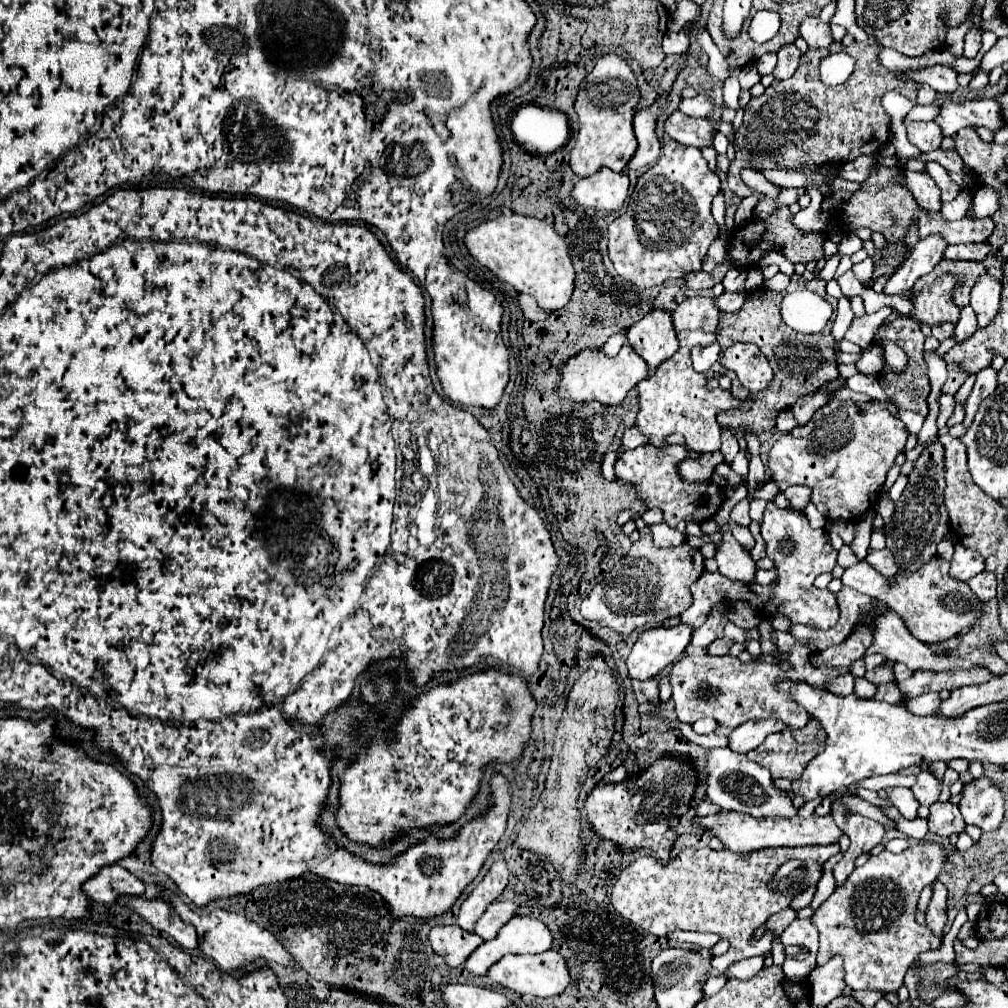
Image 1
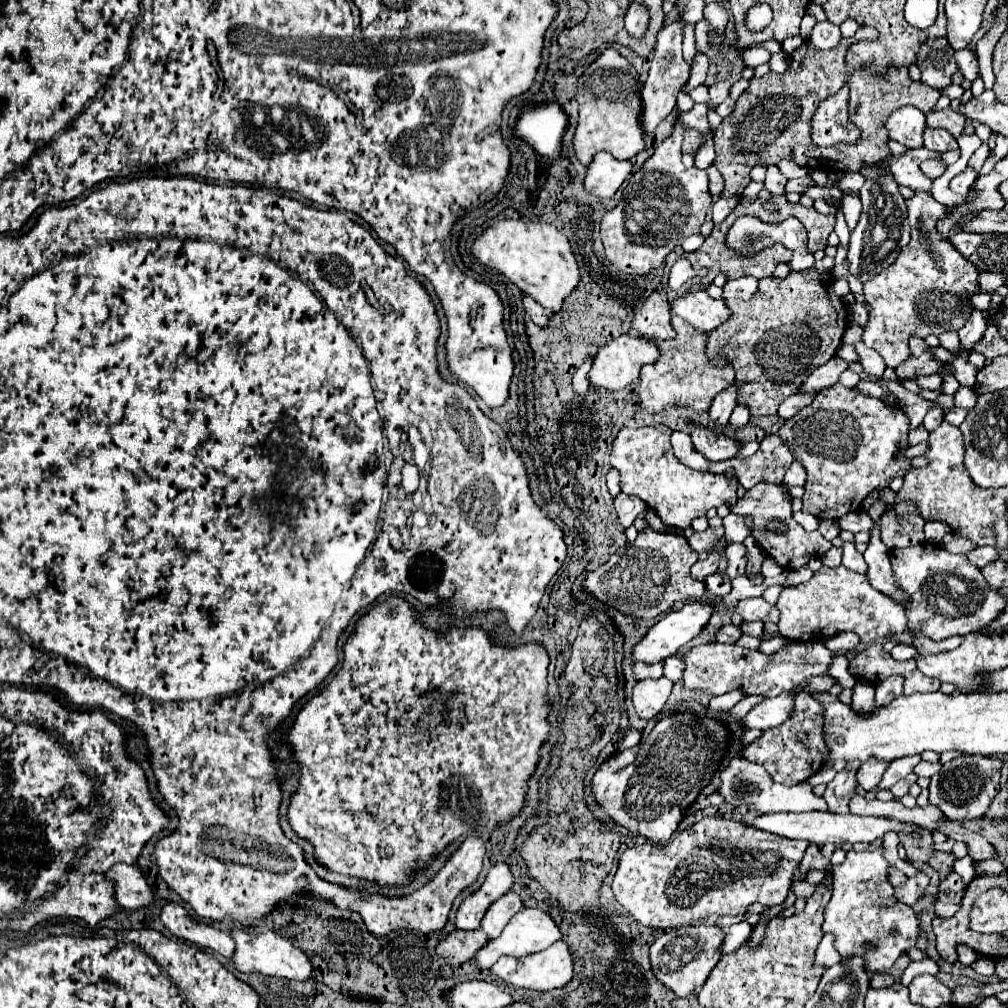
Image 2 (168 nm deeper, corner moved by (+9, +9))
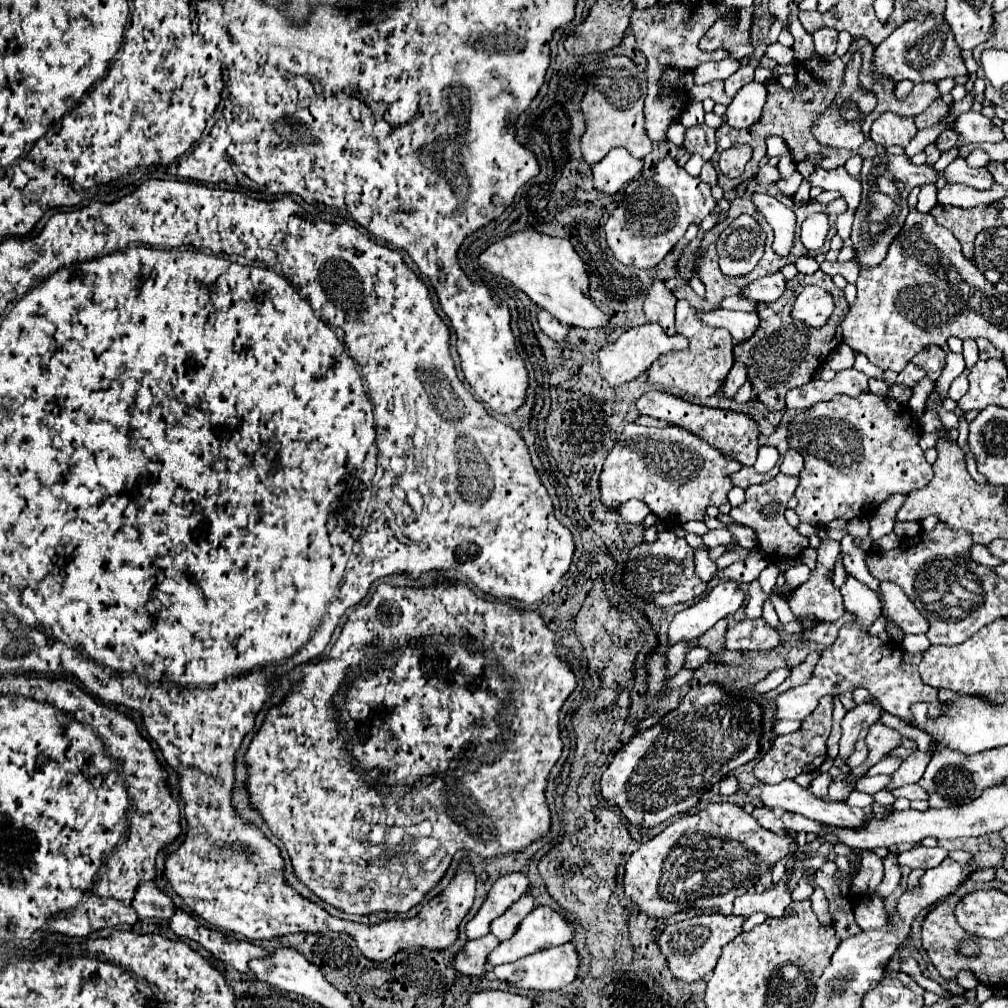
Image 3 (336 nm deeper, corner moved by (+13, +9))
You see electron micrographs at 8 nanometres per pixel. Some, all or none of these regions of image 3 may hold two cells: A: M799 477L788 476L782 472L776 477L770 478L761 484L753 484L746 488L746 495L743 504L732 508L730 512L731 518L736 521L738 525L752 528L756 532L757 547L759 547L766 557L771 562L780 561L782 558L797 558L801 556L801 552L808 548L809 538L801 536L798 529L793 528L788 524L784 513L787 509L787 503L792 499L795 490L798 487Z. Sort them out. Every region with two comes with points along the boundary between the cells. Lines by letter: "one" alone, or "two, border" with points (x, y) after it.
A: one

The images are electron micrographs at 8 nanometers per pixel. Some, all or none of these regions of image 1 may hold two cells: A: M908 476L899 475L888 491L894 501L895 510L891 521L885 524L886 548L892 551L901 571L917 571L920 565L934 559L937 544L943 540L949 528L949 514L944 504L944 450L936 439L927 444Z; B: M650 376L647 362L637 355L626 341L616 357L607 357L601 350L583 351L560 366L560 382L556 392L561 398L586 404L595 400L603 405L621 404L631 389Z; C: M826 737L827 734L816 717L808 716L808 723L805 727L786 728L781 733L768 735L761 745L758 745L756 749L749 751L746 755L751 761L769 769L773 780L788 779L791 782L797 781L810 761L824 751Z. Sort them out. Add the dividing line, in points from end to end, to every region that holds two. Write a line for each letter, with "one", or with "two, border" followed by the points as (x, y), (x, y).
A: two, border (908, 476), (905, 488), (894, 503)
B: one
C: one

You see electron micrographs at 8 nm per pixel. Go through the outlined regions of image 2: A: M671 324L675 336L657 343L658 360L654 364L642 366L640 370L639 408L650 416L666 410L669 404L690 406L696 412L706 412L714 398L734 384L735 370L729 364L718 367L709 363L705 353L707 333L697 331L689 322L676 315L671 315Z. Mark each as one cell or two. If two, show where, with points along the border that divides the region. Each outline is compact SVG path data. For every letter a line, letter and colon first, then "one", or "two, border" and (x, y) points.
A: one

